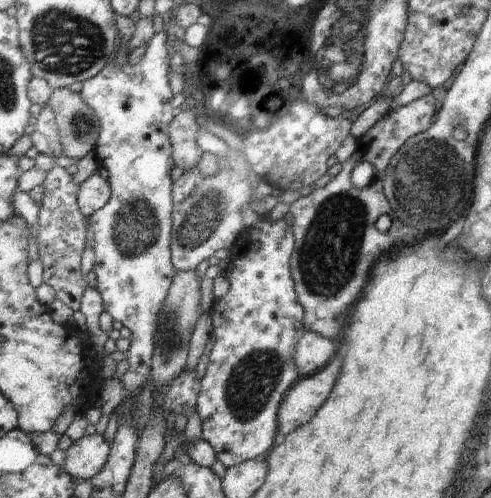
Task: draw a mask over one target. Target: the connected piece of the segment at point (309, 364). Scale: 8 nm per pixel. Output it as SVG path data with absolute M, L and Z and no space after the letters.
M304 332L295 344L293 362L300 377L309 376L317 372L337 350L334 343L323 336L315 336L313 332Z

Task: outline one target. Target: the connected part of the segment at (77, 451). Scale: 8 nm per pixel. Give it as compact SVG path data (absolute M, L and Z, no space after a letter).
M101 434L85 436L75 441L73 447L65 452L63 468L71 477L92 480L109 461L111 446Z

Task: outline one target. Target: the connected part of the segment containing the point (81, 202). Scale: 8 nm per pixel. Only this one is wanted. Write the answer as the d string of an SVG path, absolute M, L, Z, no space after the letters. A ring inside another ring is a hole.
M96 172L79 186L78 206L85 217L93 217L111 200L112 186L104 172Z

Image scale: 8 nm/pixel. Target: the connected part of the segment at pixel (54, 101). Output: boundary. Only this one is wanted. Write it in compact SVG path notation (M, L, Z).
M55 89L50 104L56 113L63 156L77 162L93 152L101 124L79 92Z

